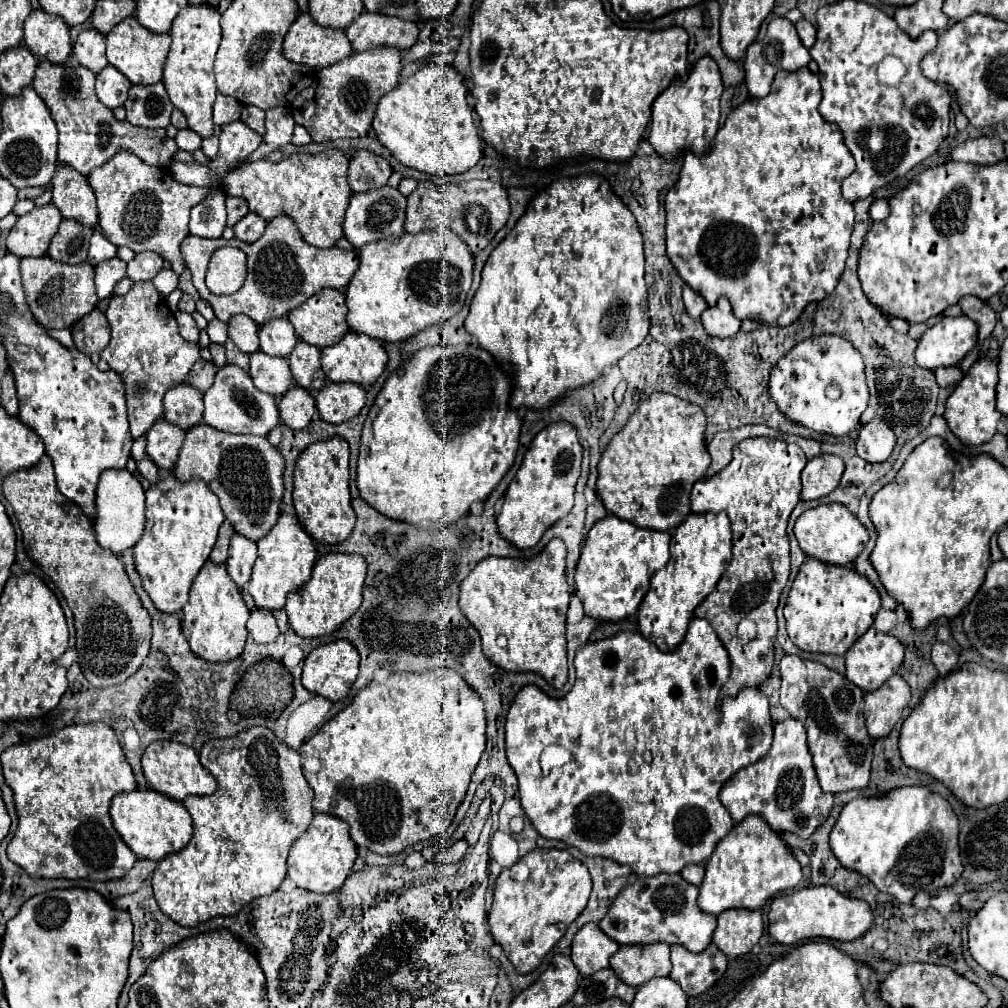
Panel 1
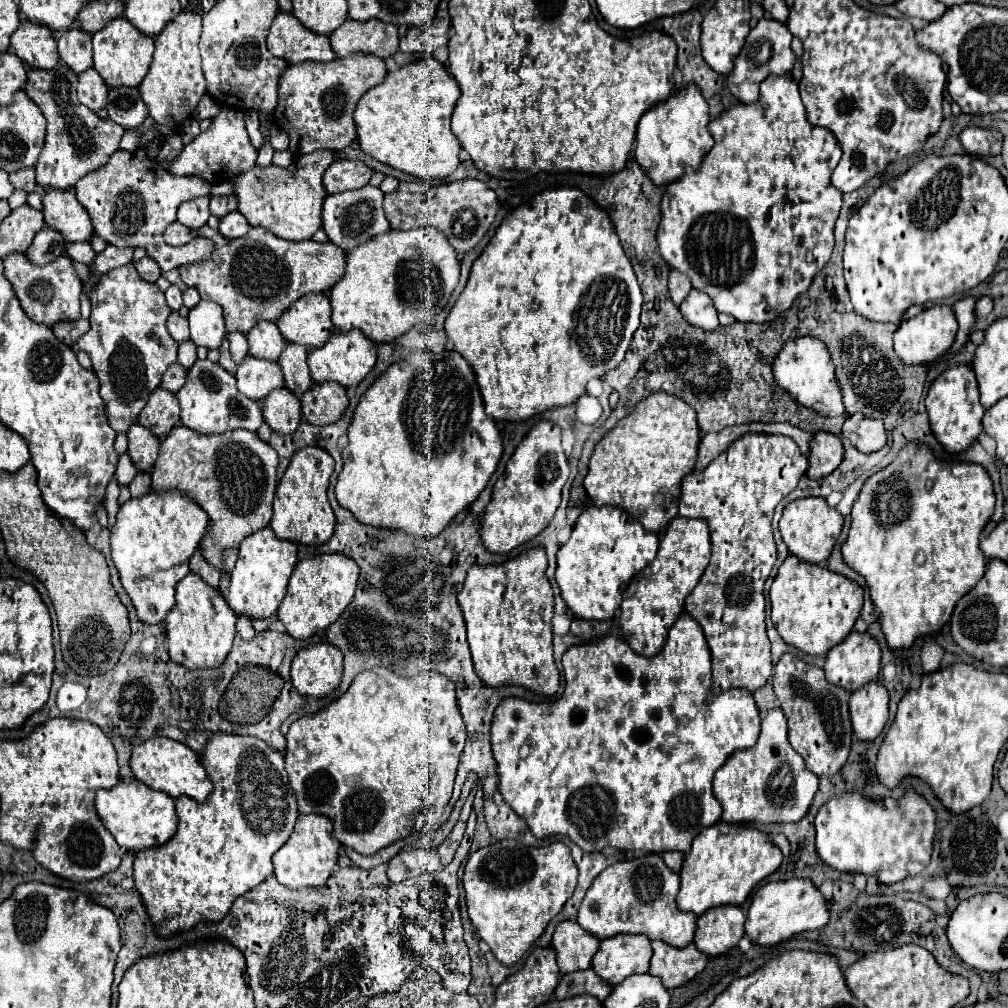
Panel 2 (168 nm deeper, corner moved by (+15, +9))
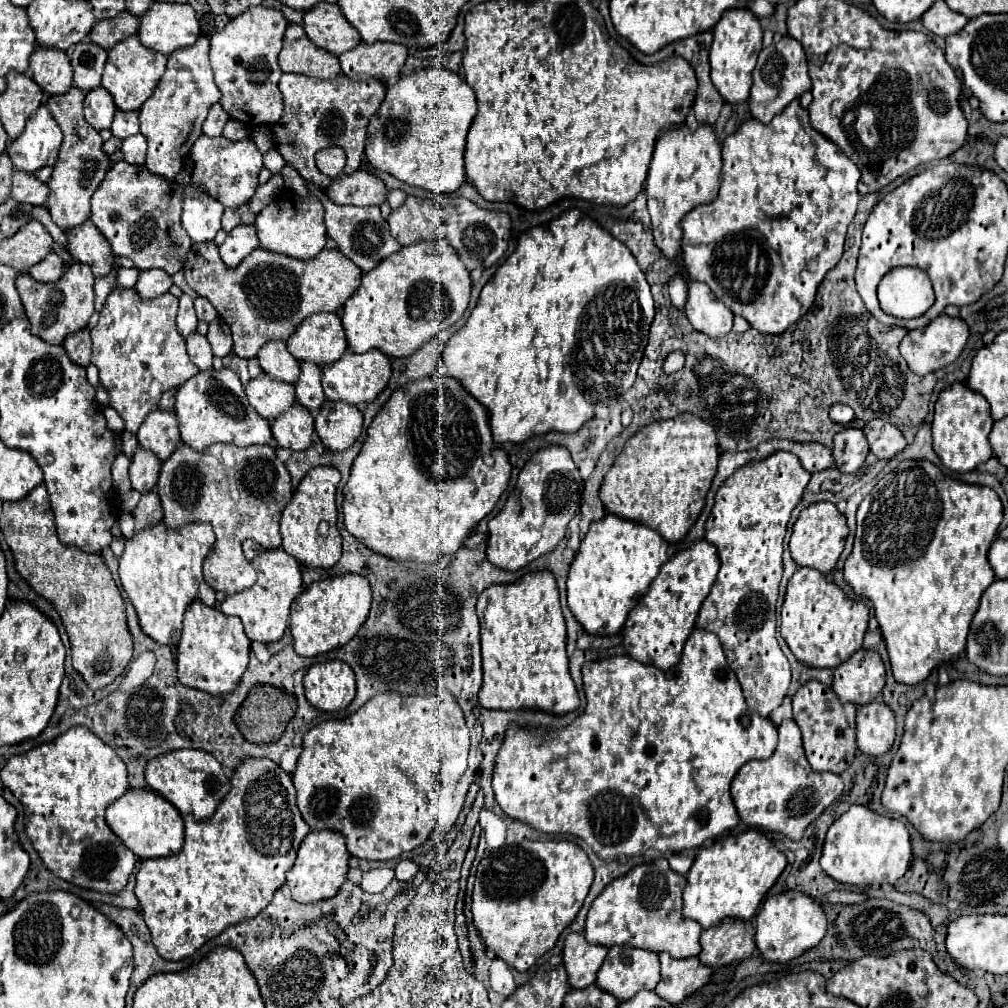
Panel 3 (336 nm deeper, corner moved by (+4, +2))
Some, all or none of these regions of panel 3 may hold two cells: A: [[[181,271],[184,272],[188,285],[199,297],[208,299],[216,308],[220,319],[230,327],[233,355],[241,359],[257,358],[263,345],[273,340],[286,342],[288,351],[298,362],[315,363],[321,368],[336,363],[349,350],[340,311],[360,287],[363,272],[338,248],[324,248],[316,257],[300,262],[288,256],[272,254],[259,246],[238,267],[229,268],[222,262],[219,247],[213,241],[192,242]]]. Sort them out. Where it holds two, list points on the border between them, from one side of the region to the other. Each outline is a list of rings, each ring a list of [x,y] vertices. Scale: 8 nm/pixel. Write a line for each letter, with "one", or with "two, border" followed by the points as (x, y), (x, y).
A: two, border (339, 313), (310, 314), (293, 331), (287, 342)

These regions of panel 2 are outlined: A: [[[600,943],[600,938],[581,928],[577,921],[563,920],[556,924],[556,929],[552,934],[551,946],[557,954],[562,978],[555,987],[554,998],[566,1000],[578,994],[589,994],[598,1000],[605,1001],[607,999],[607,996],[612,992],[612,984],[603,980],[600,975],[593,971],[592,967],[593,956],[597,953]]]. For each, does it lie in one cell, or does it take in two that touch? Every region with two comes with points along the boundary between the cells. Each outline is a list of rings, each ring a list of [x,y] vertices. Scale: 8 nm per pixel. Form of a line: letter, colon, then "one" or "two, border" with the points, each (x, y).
A: two, border (592, 967), (577, 969), (562, 975)

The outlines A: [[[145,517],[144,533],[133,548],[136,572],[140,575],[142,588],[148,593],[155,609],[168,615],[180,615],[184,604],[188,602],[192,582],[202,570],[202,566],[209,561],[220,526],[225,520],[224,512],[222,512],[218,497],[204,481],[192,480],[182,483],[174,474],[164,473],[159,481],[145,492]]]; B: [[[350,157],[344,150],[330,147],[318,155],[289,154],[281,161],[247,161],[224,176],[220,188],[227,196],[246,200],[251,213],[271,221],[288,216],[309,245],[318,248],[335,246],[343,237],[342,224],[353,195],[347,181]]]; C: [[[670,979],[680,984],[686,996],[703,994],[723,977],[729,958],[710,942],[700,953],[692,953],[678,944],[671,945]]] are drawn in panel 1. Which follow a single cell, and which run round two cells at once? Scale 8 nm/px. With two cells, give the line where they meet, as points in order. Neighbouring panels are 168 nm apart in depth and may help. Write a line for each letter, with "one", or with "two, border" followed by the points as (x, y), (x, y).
A: one
B: one
C: one

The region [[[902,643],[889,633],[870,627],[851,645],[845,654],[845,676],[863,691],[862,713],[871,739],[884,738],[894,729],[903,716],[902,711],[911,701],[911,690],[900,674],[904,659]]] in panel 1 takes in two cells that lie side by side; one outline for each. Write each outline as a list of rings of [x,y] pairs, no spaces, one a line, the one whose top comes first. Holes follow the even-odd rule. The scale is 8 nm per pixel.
[[[870,627],[846,652],[845,676],[864,693],[876,691],[888,681],[889,677],[900,673],[904,659],[904,648],[905,646],[902,646],[896,636],[881,633],[874,627]]]
[[[900,673],[889,677],[884,685],[876,691],[865,693],[863,698],[862,713],[865,719],[865,726],[871,739],[884,738],[894,729],[894,725],[899,722],[903,716],[902,711],[911,701],[911,690],[908,683],[902,679]]]

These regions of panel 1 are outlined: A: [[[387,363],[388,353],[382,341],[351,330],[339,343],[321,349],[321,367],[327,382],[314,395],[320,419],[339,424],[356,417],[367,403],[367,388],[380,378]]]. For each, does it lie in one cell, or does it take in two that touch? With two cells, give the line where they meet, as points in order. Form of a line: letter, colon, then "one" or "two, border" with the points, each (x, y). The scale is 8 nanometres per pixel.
A: two, border (327, 382), (352, 382), (366, 388)

